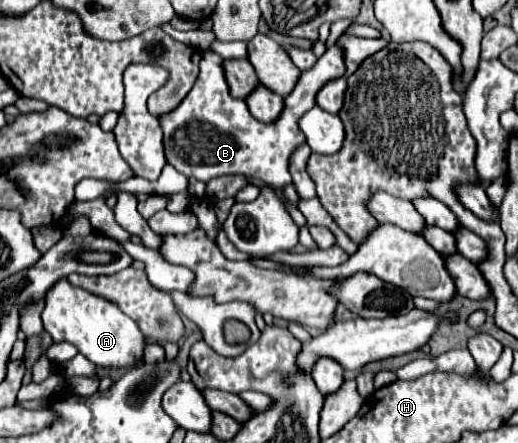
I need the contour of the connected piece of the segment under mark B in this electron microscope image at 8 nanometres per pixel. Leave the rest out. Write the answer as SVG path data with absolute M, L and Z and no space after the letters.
M334 42L324 56L318 58L312 70L302 72L296 88L284 100L286 110L282 110L282 118L274 124L256 120L248 112L248 106L244 106L244 100L236 100L228 94L228 82L222 64L224 58L220 54L214 54L212 50L204 52L200 60L200 74L192 90L174 110L158 116L164 130L166 160L184 176L200 182L208 182L226 174L244 174L282 188L286 182L292 182L290 156L298 146L306 144L306 138L298 128L298 120L314 106L316 94L324 84L346 74L344 48Z

